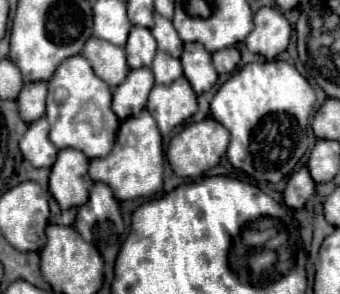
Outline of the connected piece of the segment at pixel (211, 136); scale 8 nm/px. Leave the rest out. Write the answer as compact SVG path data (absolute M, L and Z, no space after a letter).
M205 118L201 122L193 122L193 124L185 126L177 136L173 136L173 140L169 142L169 148L167 148L167 158L177 176L201 178L207 170L211 170L213 166L219 164L227 146L229 146L229 130L221 122L217 122L213 118Z

